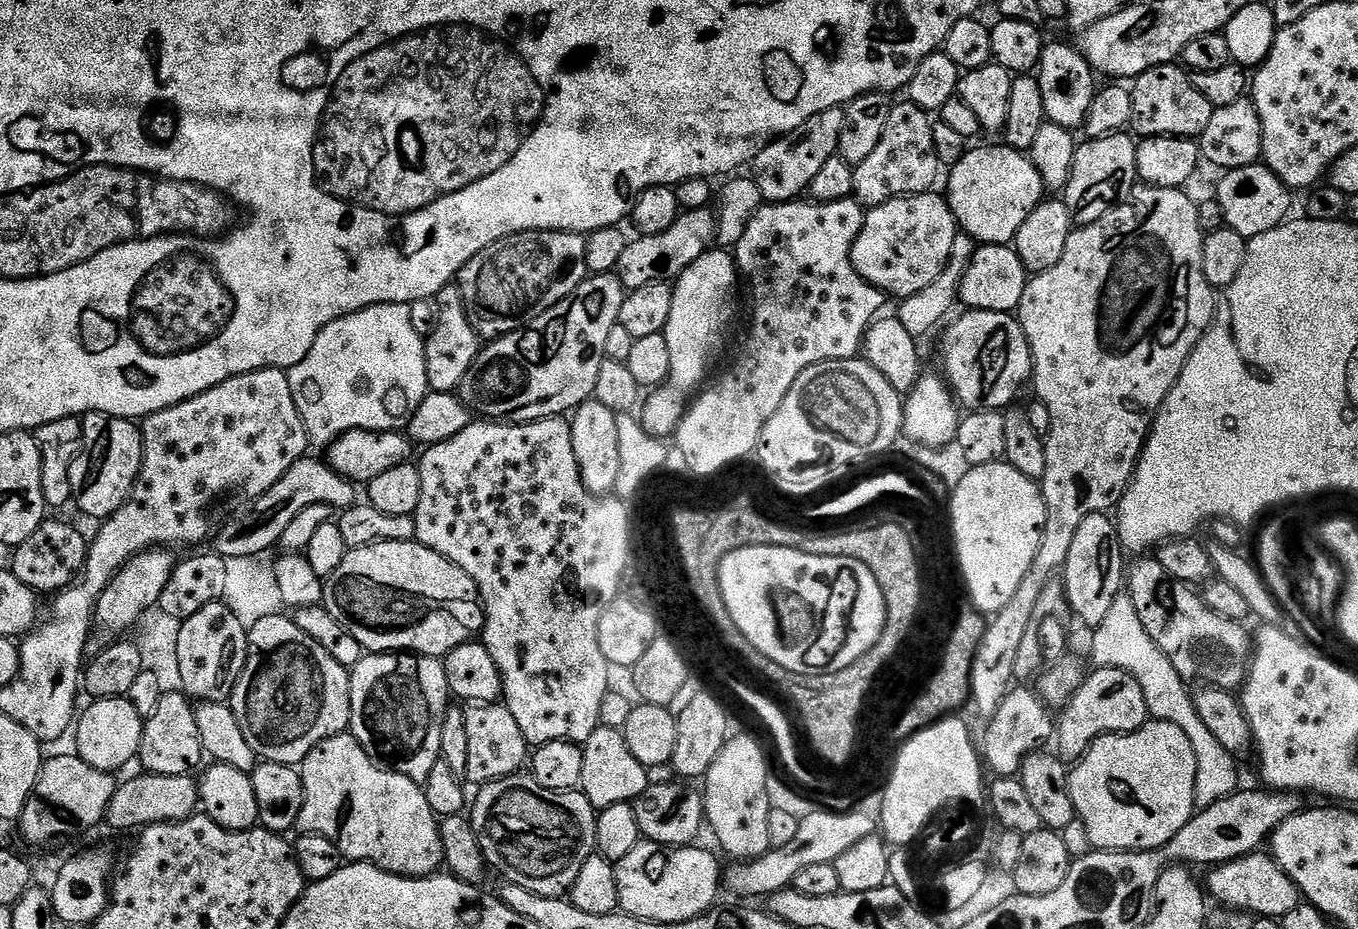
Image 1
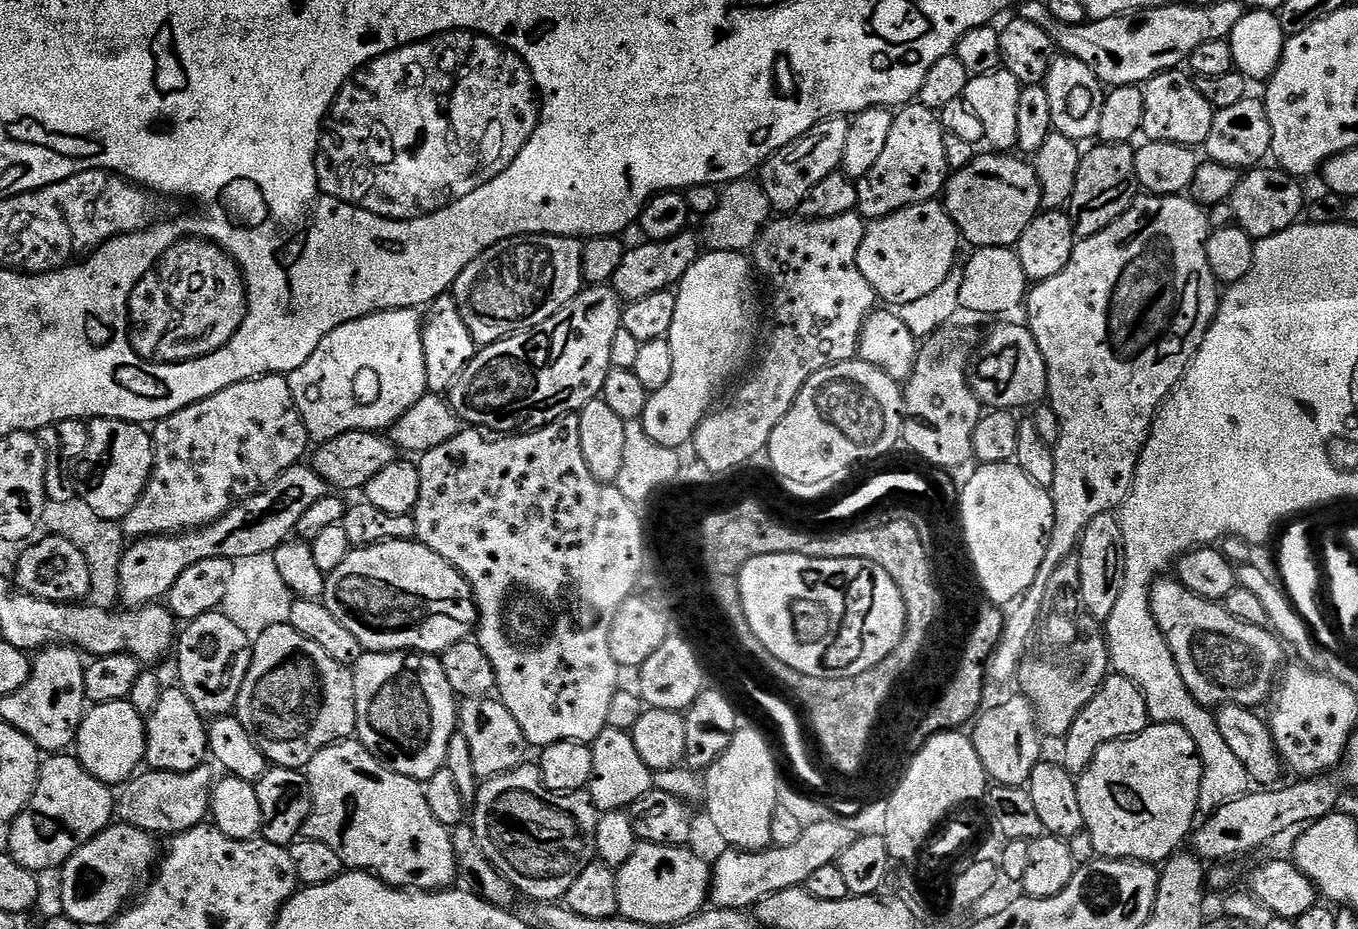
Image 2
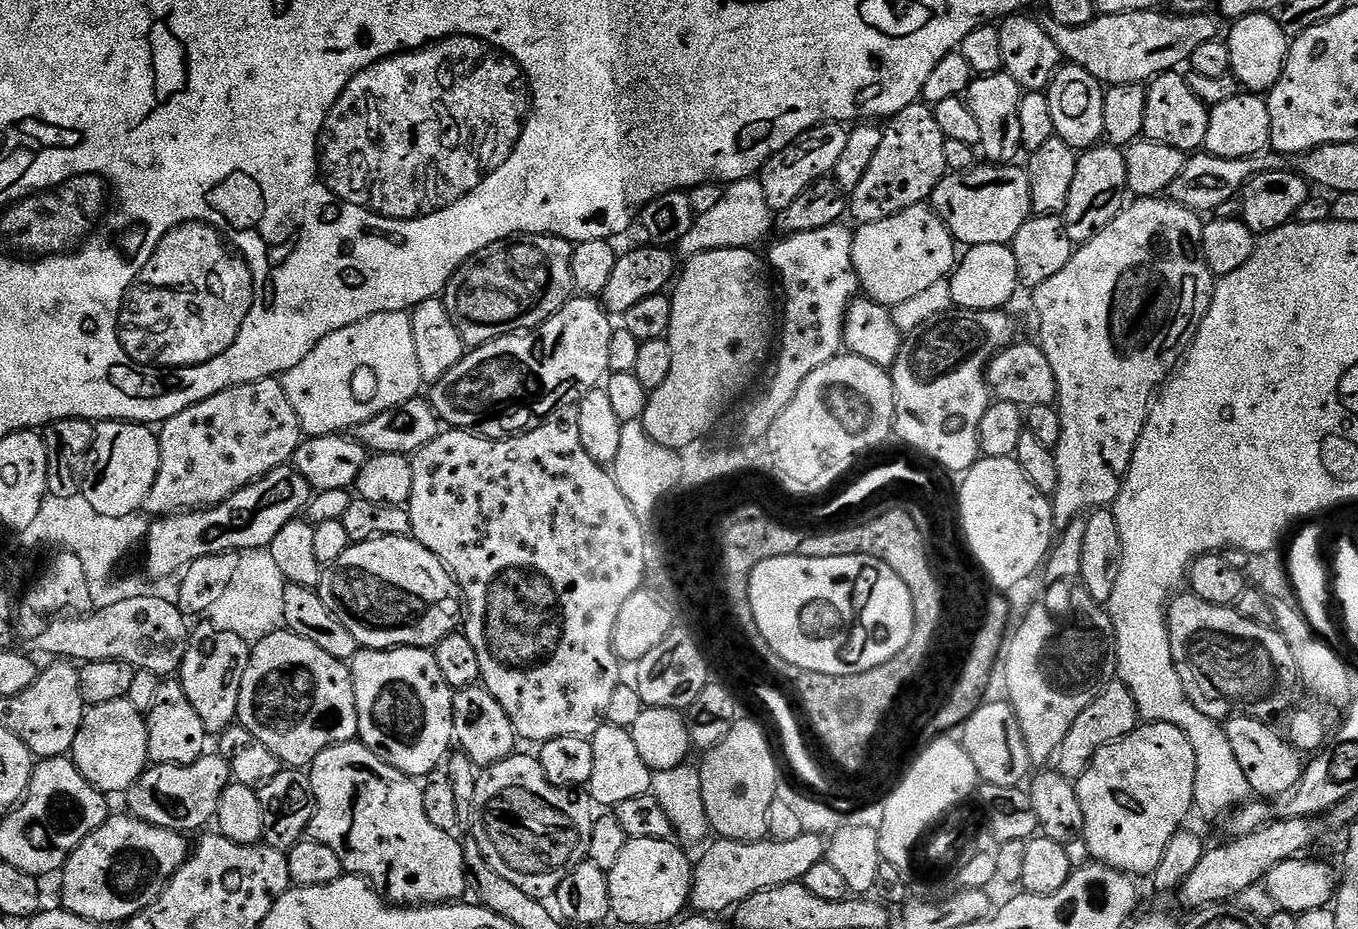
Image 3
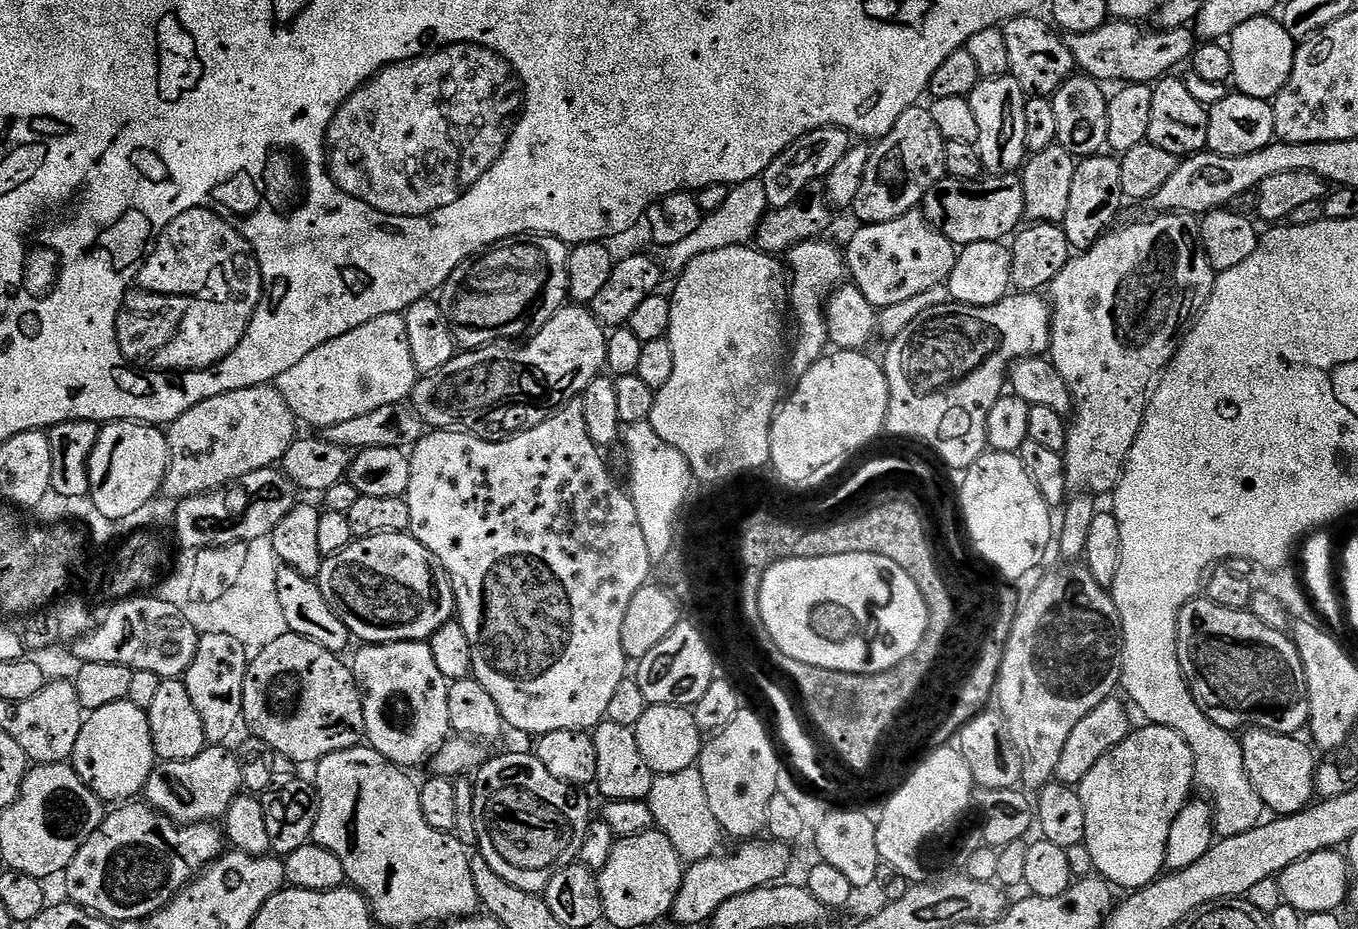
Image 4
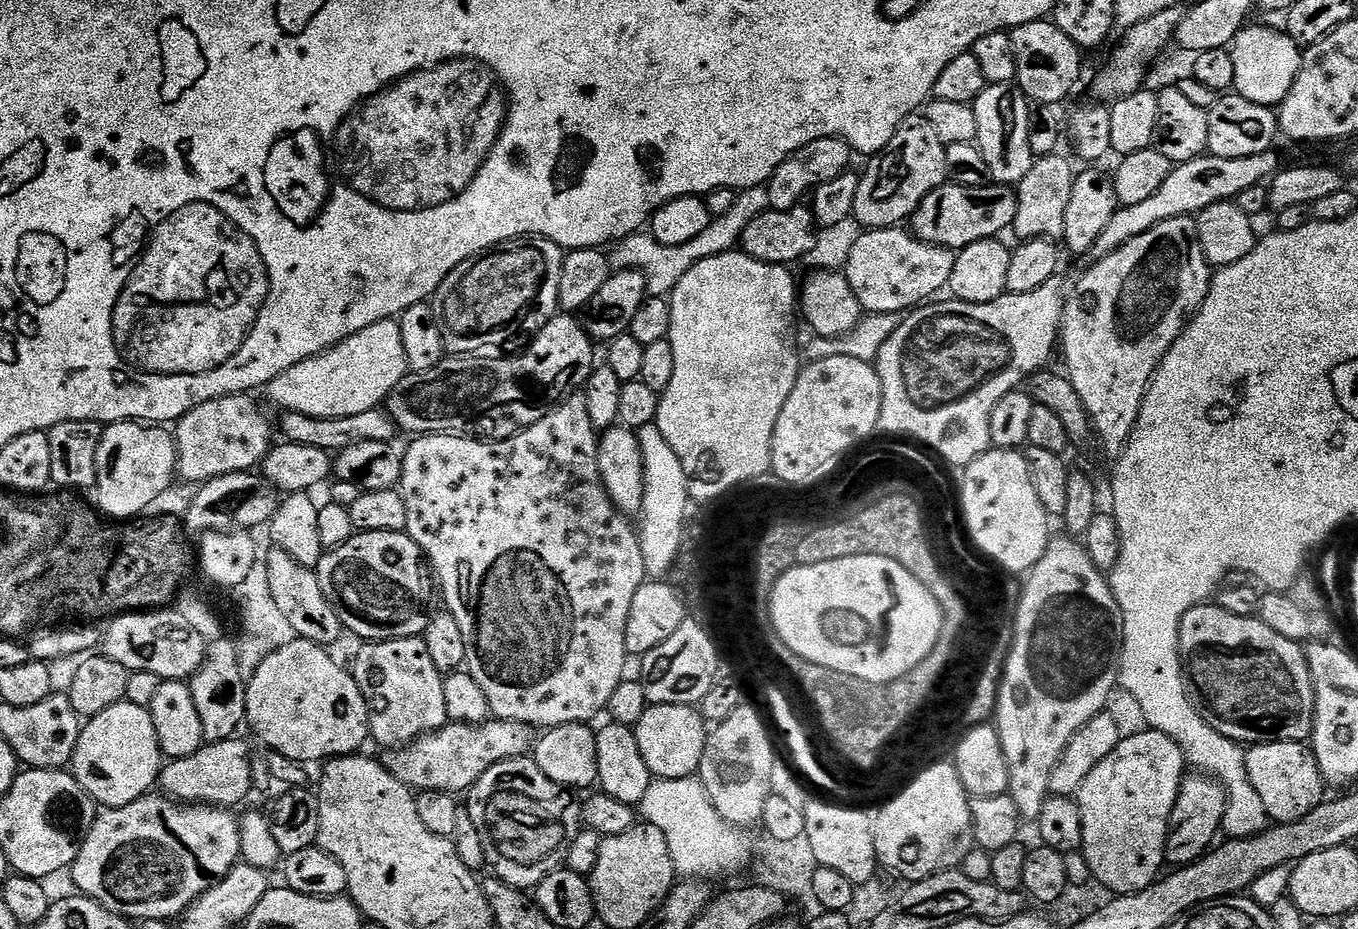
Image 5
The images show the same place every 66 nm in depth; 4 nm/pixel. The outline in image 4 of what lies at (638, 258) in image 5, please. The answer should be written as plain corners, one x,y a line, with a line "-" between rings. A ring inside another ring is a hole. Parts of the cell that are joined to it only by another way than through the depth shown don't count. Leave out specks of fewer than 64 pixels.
763,179
747,180
735,185
729,191
726,203
722,205
722,210
709,212
704,217
704,221
686,238
683,242
678,242
672,248
663,253
663,263
675,270
682,270
694,258
702,254
710,254
714,250
726,250
730,246
751,245
756,238
756,231
762,222
764,215
769,212
768,199
766,198
766,186

